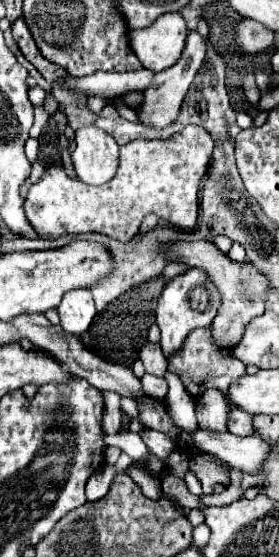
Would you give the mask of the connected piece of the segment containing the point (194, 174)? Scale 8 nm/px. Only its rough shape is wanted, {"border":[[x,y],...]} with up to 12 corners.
{"border":[[209,133],[123,145],[113,181],[53,163],[27,191],[43,239],[127,243],[149,213],[197,227]]}

